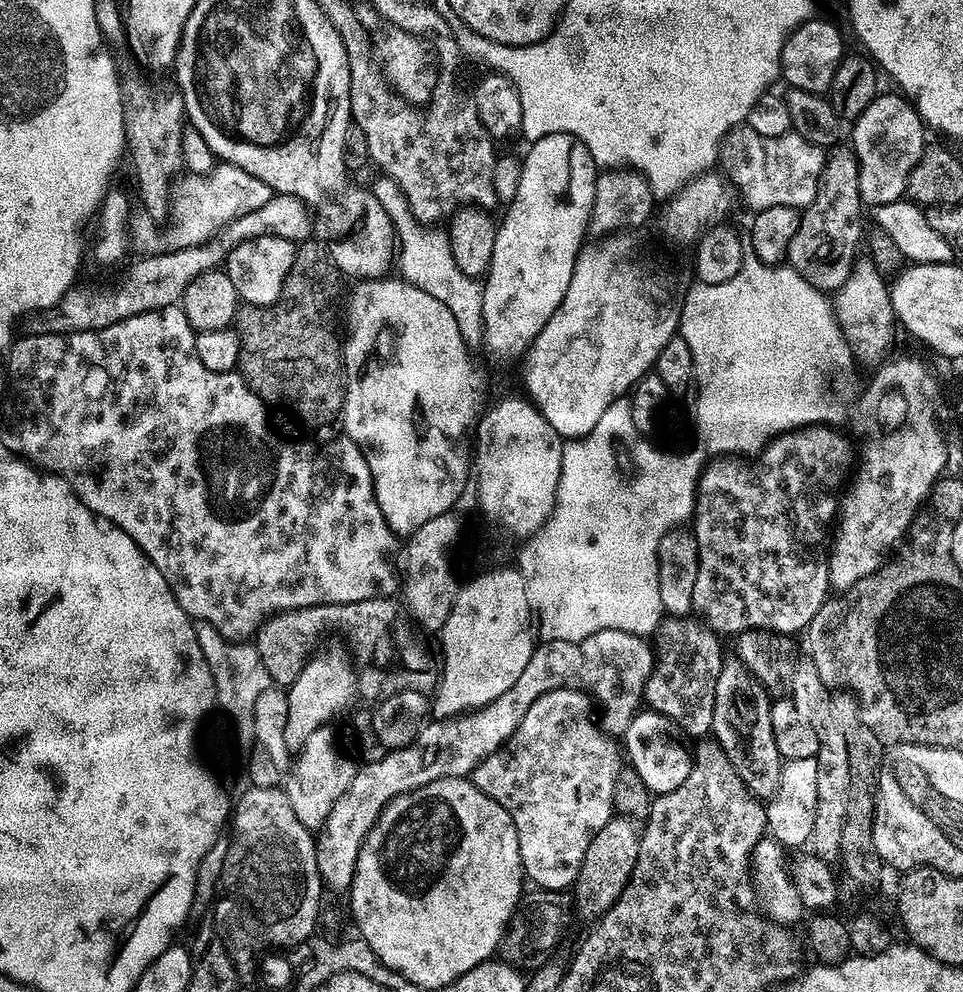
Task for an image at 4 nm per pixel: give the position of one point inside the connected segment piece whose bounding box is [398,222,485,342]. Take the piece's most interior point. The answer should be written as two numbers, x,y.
426,258

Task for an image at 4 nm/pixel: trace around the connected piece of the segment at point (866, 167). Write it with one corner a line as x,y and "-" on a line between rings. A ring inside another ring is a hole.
895,91
881,92
874,102
870,102
870,106
866,106
866,110
862,110
851,128
850,146
860,167
858,190
861,201
865,205
875,206
901,199
908,191
910,170
914,170
926,147
926,125
915,104

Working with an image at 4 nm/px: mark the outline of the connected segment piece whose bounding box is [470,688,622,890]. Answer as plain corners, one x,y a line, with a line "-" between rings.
572,688
542,694
542,698
526,710
526,718
518,722
518,730
470,773
476,788
494,798
494,802
510,814
514,830
518,830
520,865
524,867
525,877
533,880
540,890
571,889
586,848
614,816
612,798
616,778
622,771
622,752
617,741
615,744
610,737
603,736
599,726
588,717
587,703
589,701

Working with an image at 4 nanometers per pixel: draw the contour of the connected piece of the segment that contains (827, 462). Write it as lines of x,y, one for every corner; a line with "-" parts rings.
810,424
793,428
790,432
773,436
755,458
724,454
703,465
700,479
696,481
694,535
698,544
698,582
694,582
692,607
704,614
703,619
713,632
743,634
769,630
801,633
829,599
830,536
824,531
828,528
828,519
837,515
838,493
853,471
854,444
842,433
828,427

